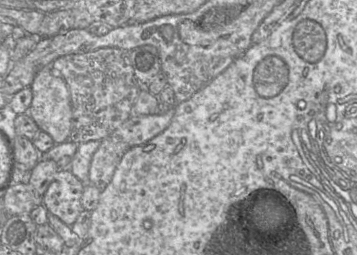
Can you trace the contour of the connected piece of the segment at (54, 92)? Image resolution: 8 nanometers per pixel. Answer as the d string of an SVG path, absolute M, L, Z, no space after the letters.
M52 68L37 72L32 84L32 101L27 114L39 129L49 134L55 144L69 140L72 106L69 88Z

